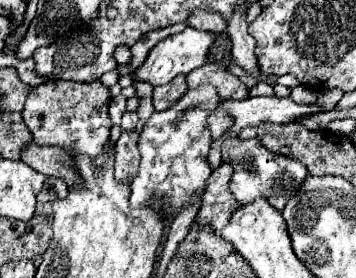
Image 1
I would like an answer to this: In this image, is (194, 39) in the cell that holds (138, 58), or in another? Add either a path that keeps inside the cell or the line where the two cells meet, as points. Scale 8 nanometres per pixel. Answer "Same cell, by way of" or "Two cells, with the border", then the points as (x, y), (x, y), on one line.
Two cells, with the border (133, 71), (144, 64), (150, 50), (158, 42), (165, 40), (168, 36), (183, 32), (187, 25)

